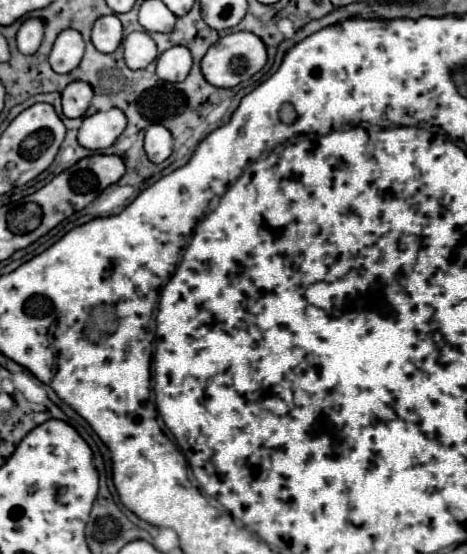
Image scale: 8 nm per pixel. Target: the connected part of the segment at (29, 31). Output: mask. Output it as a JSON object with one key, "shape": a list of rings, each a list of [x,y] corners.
{"shape":[[[29,18],[21,24],[17,32],[17,48],[21,54],[35,54],[43,40],[43,22],[39,18]]]}

